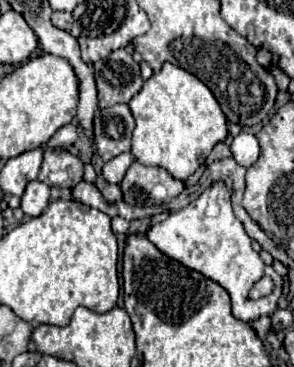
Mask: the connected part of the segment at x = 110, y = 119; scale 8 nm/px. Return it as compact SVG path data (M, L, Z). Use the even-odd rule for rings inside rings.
M114 104L98 110L94 116L94 140L92 152L108 162L122 152L130 152L130 136L134 130L134 118L128 104Z

